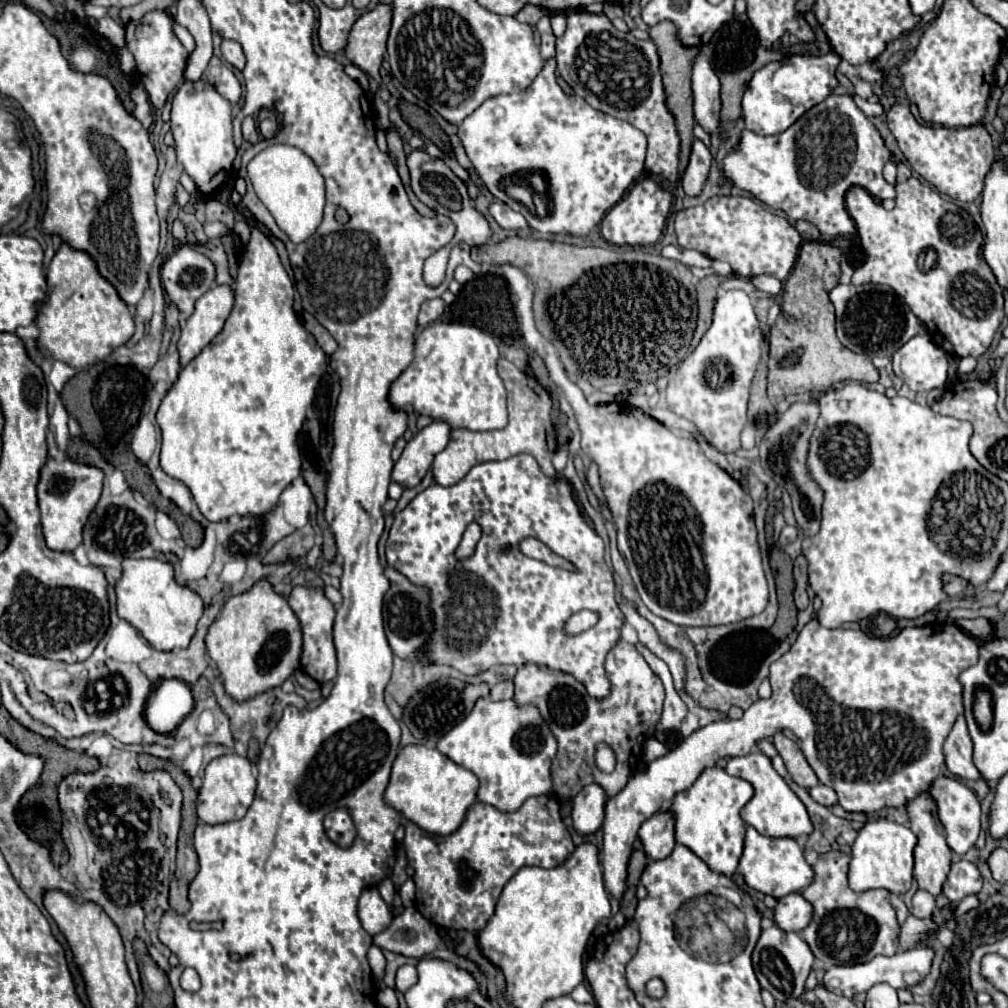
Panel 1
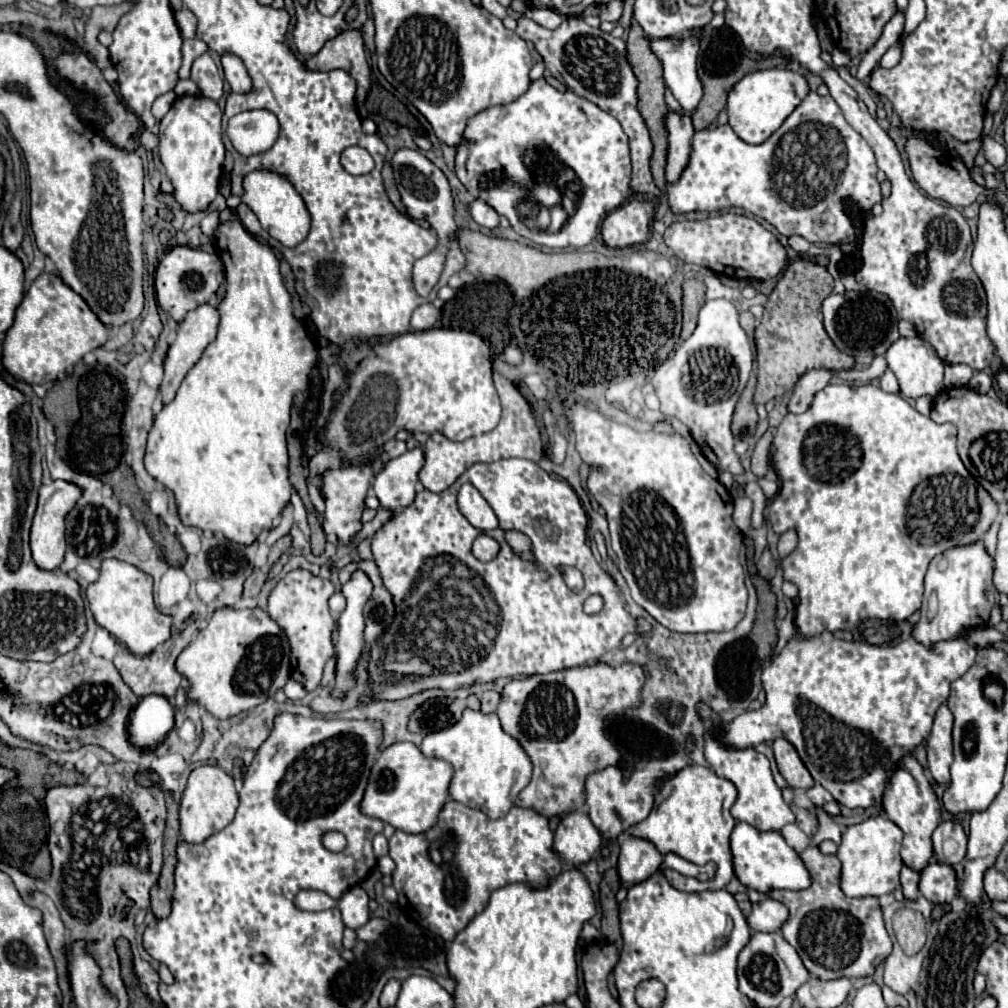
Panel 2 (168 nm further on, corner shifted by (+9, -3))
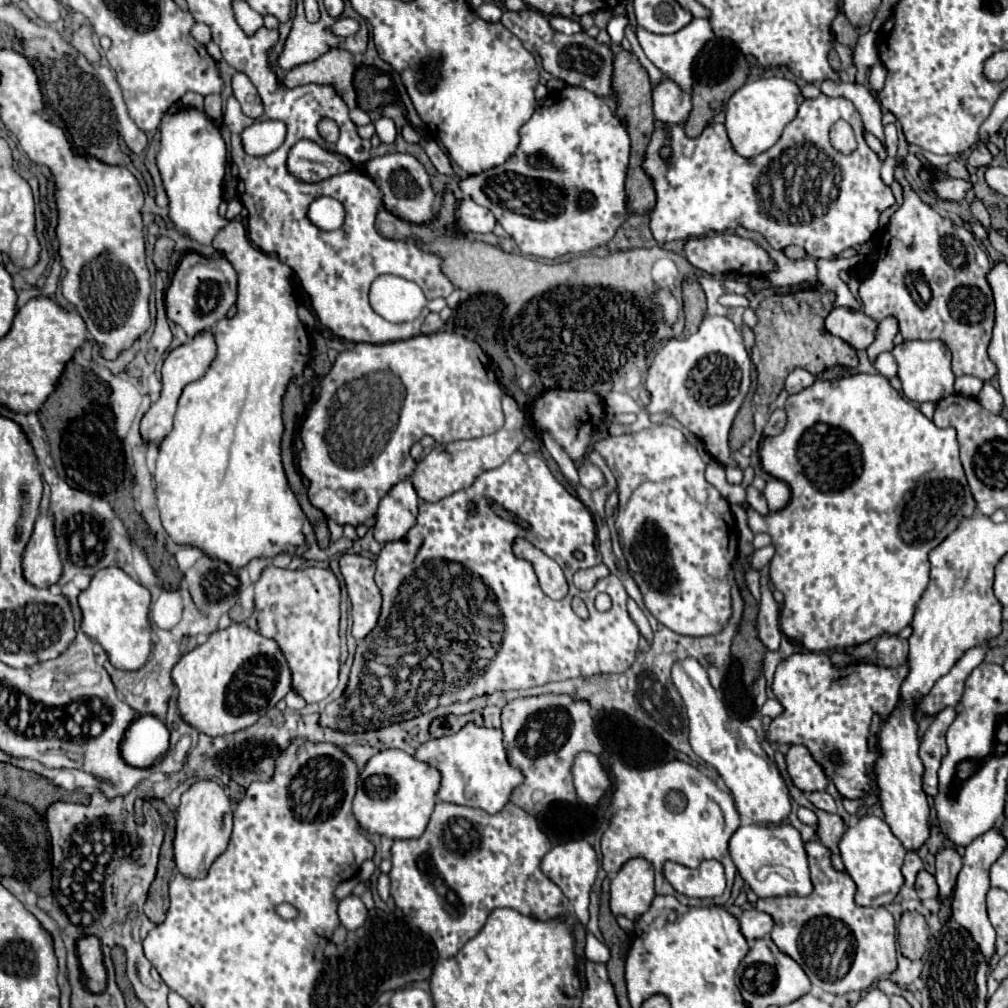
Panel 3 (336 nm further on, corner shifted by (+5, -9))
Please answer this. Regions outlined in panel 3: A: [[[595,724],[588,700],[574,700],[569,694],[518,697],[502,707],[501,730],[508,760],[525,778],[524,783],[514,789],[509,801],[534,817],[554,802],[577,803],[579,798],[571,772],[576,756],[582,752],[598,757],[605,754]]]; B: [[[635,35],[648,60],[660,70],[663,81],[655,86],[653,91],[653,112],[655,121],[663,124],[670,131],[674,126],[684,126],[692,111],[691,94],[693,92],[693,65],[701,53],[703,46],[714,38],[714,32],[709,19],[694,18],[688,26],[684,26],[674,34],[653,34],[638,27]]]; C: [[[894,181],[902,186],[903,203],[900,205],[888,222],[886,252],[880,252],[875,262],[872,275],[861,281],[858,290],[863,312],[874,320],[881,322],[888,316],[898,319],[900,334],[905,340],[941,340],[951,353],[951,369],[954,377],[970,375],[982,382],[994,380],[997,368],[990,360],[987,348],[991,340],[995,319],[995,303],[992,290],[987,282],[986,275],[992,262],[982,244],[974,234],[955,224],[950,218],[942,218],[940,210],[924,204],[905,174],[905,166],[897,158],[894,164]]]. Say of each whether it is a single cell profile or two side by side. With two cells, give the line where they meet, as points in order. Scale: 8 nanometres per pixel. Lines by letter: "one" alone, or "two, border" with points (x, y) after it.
A: one
B: two, border (663, 77), (667, 77), (681, 91), (685, 91), (690, 95)
C: one

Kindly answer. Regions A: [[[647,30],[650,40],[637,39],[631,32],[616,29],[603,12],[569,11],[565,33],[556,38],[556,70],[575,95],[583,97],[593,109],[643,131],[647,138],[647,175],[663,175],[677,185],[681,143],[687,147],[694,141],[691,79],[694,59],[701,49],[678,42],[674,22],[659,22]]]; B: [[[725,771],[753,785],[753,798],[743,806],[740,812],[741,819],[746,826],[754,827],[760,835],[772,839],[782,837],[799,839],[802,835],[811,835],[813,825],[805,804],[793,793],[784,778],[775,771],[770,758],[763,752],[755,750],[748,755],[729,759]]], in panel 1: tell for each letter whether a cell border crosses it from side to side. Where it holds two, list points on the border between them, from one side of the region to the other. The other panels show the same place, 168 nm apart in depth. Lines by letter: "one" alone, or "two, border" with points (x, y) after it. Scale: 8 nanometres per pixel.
A: two, border (650, 40), (656, 47), (660, 61), (665, 104), (673, 115), (681, 142)
B: one

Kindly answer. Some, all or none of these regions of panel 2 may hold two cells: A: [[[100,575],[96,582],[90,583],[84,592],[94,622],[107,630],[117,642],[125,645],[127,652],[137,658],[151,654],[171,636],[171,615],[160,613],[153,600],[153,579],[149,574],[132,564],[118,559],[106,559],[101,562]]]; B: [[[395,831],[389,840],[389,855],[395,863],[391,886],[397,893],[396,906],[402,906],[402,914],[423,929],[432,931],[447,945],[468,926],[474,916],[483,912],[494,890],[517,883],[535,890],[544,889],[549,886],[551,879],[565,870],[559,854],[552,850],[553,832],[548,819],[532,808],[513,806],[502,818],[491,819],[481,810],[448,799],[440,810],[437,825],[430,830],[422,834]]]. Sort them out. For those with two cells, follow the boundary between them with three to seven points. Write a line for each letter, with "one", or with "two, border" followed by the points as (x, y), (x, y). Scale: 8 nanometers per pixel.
A: one
B: one

